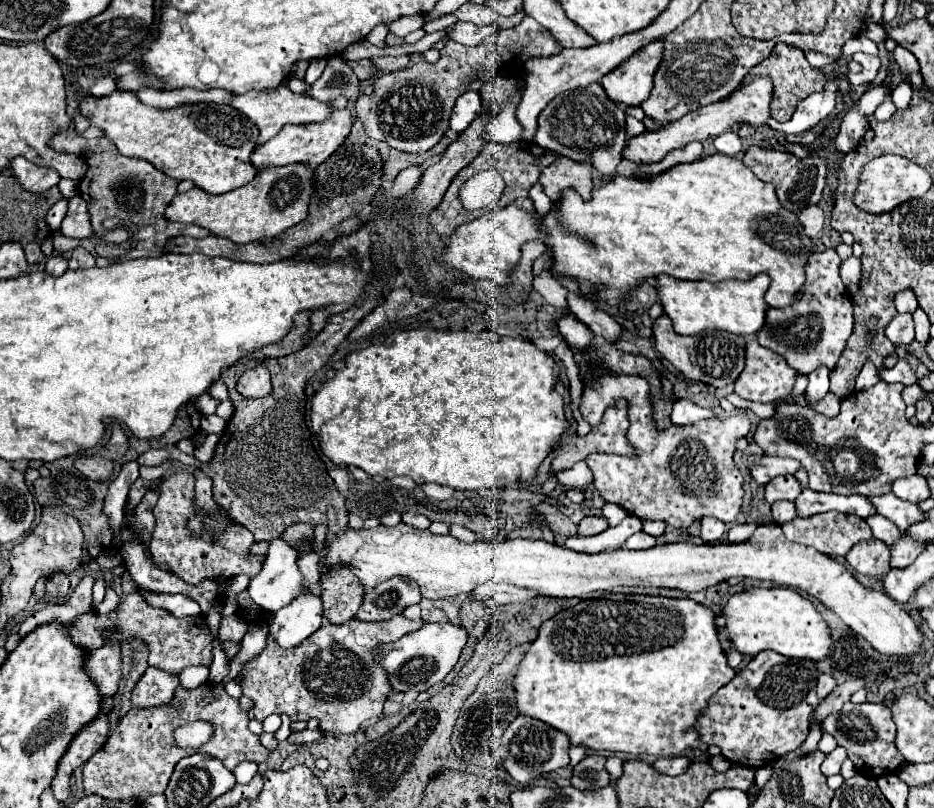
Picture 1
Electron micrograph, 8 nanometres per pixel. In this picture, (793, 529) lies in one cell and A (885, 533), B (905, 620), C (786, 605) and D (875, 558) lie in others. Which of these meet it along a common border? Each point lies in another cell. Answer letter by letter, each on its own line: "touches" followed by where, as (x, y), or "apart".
A: touches (869, 527)
B: touches (803, 544)
C: apart
D: touches (856, 543)

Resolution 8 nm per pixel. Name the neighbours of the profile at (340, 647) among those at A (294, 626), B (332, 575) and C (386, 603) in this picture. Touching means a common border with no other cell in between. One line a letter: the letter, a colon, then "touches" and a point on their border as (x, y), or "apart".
A: touches (294, 645)
B: touches (342, 623)
C: touches (377, 621)

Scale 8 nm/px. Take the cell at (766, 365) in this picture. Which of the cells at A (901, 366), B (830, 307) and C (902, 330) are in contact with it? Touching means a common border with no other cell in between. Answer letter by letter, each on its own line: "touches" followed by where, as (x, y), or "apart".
A: apart
B: touches (764, 345)
C: apart

